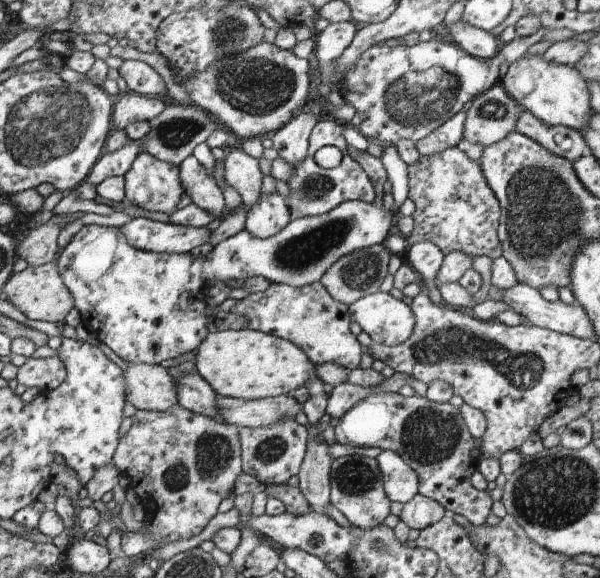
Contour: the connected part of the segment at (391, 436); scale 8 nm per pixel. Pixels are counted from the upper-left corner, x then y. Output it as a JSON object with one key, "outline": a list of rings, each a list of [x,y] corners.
{"outline":[[[371,393],[354,404],[334,428],[335,438],[341,444],[354,446],[378,446],[385,451],[396,452],[416,473],[419,479],[418,492],[443,505],[450,514],[465,516],[472,525],[487,525],[486,518],[492,512],[493,500],[489,492],[480,491],[471,485],[471,475],[477,469],[480,441],[476,440],[465,424],[460,408],[449,403],[436,403],[427,397],[415,394],[404,397],[397,393]]]}

